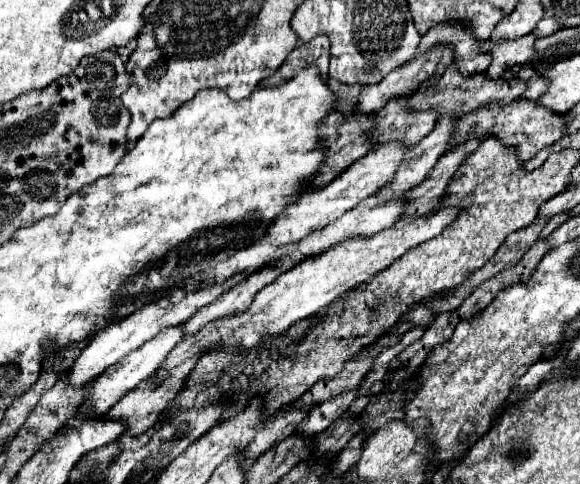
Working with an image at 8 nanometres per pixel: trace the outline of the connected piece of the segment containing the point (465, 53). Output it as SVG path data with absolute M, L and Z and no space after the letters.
M447 20L423 34L419 52L425 52L433 44L445 42L455 46L455 66L463 76L485 72L489 68L491 54L481 52L481 40L475 40L475 32L471 32L471 28L459 20Z

